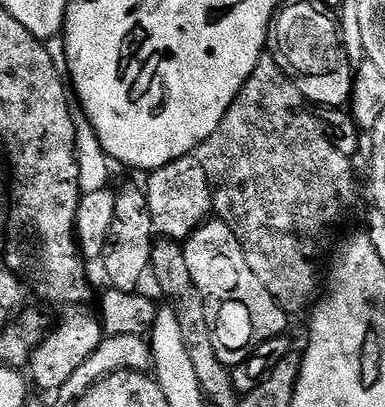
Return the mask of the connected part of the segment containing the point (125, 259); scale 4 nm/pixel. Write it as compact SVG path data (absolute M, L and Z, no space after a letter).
M141 185L126 186L117 191L118 207L116 220L112 220L112 232L106 241L106 247L100 259L100 265L110 277L109 285L120 292L135 293L142 282L142 277L151 273L150 261L152 248L156 241L152 212L148 208L145 189Z

